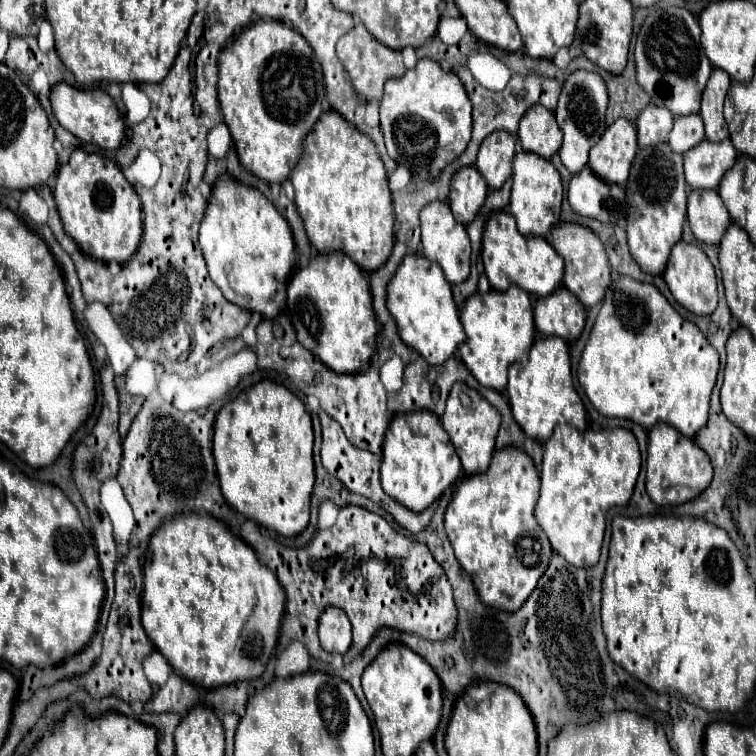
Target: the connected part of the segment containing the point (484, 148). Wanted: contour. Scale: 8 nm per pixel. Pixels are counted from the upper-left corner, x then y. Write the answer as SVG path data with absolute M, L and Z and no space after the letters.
M508 131L490 133L478 151L476 169L484 175L490 189L500 189L512 175L512 157L516 153L516 135Z

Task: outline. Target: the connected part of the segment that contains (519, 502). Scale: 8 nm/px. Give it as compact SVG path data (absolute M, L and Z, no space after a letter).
M516 447L496 449L486 473L464 477L446 509L446 533L458 563L472 577L480 601L514 613L544 575L552 557L546 533L534 519L540 475L534 461Z

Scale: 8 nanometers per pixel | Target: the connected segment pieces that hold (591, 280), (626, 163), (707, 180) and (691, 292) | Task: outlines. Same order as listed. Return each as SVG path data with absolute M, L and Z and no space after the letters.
M560 221L556 229L550 231L548 241L564 259L564 287L568 287L570 293L574 293L584 307L598 305L610 285L610 263L600 237L596 237L596 233L592 233L584 225Z
M616 121L590 149L588 165L610 185L624 185L636 155L636 127L630 121Z
M704 139L700 145L684 153L684 175L692 189L718 189L722 175L736 163L736 149L730 141L712 143Z
M678 241L672 251L670 251L670 259L666 265L666 271L662 273L668 289L672 291L674 299L686 307L688 311L696 313L696 315L708 315L716 309L718 305L718 295L716 295L716 275L714 275L714 267L710 263L710 259L706 257L706 253L698 247L698 245L690 245L686 241Z

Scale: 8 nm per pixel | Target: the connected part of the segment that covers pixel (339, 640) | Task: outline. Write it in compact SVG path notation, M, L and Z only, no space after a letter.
M328 607L318 621L318 637L324 651L346 653L352 643L352 627L348 615L338 607Z

